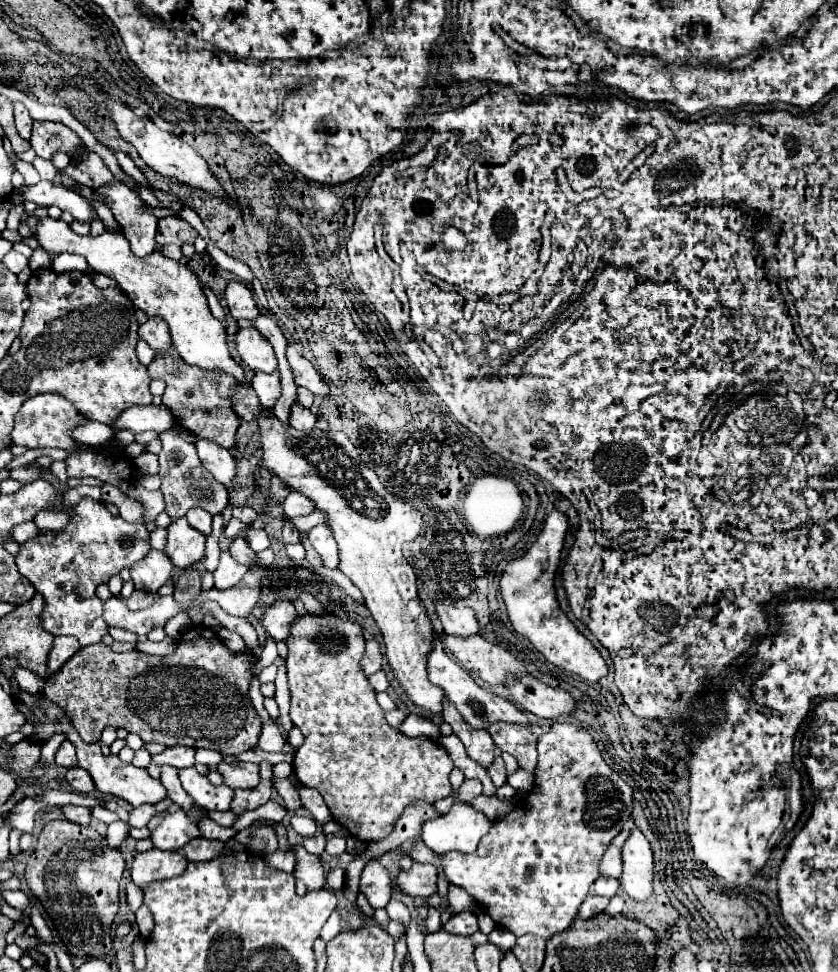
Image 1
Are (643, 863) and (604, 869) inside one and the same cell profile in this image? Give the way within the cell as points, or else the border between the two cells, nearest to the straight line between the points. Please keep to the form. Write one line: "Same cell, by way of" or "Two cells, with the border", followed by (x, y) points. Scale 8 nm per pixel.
Two cells, with the border (618, 879), (619, 877), (621, 877), (622, 873), (621, 849), (623, 848), (625, 841), (629, 838), (630, 832)

